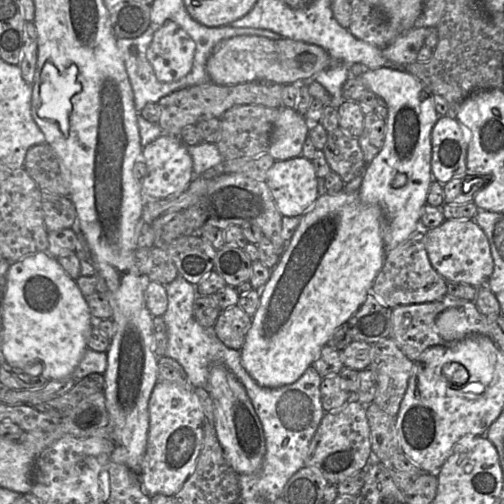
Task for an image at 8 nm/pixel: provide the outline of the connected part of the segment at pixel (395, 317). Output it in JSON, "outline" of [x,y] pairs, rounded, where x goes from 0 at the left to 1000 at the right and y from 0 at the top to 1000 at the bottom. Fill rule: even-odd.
{"outline":[[[889,583],[861,599],[796,605],[778,613],[776,671],[800,700],[823,716],[851,688],[877,685],[895,688],[901,671],[923,663],[970,667],[970,633],[958,625],[942,599],[907,593]]]}

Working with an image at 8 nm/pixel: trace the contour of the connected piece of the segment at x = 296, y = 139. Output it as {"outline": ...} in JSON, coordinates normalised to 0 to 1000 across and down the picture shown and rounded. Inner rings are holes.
{"outline":[[[558,212],[544,244],[532,304],[546,319],[562,319],[597,308],[615,244],[585,216]]]}

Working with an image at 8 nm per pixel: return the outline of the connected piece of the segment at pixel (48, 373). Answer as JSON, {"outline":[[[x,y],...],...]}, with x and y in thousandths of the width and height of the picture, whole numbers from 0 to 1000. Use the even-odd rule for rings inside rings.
{"outline":[[[79,498],[20,524],[10,575],[2,585],[2,643],[2,698],[12,716],[97,756],[135,748],[149,734],[173,692],[173,661],[185,643],[185,631],[151,556],[133,546],[113,512],[91,498]]]}

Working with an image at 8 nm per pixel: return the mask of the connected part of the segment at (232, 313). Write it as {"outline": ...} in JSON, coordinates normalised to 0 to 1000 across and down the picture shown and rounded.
{"outline":[[[466,605],[438,619],[423,655],[448,688],[478,694],[498,645],[500,631],[474,605]]]}

